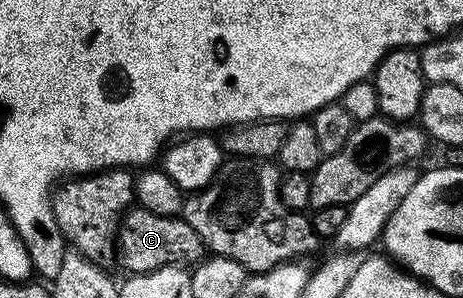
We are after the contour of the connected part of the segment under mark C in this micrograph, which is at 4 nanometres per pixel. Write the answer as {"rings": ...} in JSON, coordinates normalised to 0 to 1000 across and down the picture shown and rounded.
{"rings":[[[287,691],[259,728],[248,846],[272,916],[302,919],[367,893],[423,889],[445,856],[447,836],[430,785],[421,785],[391,725],[346,725],[326,718],[326,705]]]}

